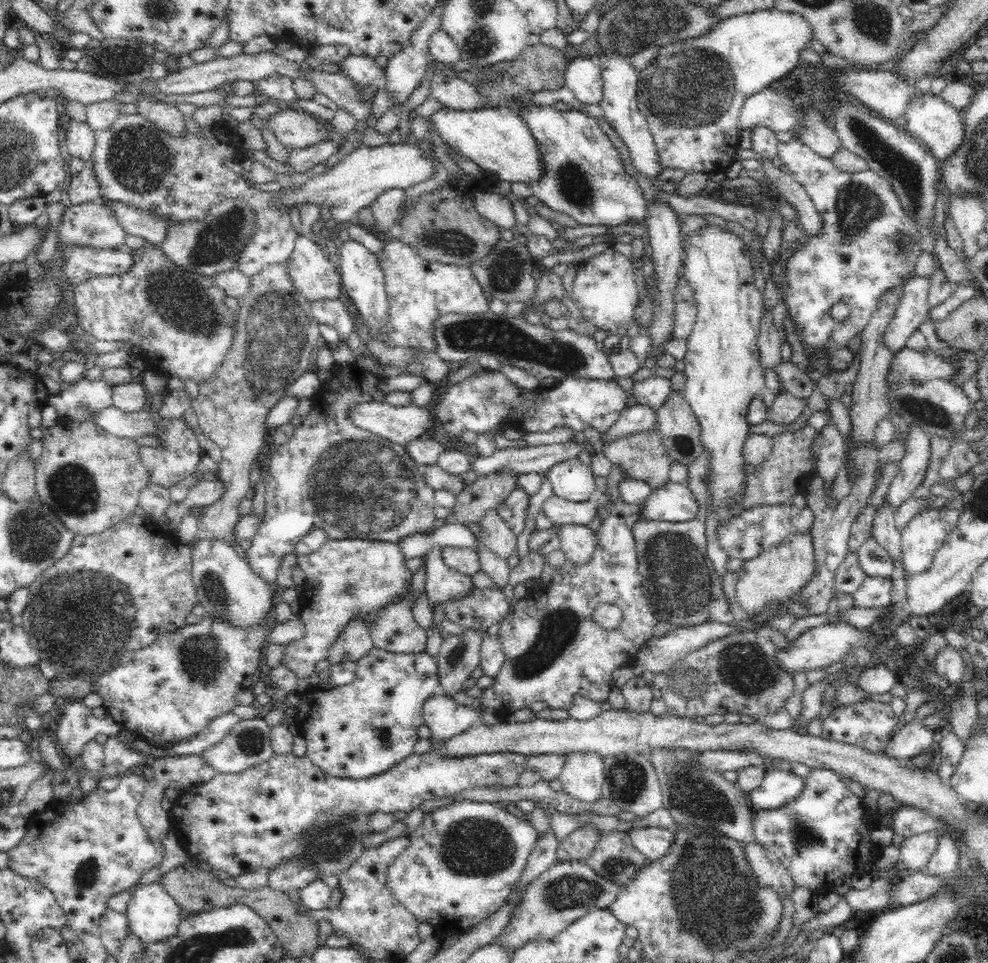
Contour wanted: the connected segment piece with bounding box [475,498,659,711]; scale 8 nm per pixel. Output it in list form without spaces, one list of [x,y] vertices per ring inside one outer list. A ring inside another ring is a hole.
[[[619,498],[613,506],[612,513],[601,524],[598,532],[595,534],[596,550],[594,550],[594,554],[592,554],[592,558],[590,558],[590,562],[586,562],[584,566],[574,566],[569,560],[566,560],[566,564],[561,569],[554,569],[553,579],[549,583],[541,582],[538,578],[537,584],[528,590],[524,598],[515,600],[514,613],[506,616],[506,618],[500,622],[502,626],[498,632],[498,635],[500,635],[500,641],[502,641],[502,649],[504,649],[504,653],[506,653],[506,662],[504,662],[502,670],[500,670],[500,672],[495,676],[494,684],[492,684],[490,688],[475,692],[480,702],[485,704],[485,706],[490,706],[494,710],[500,710],[500,708],[504,706],[504,708],[508,708],[508,710],[515,711],[520,708],[528,707],[529,704],[532,704],[532,702],[544,702],[547,708],[564,708],[564,710],[567,710],[567,708],[570,708],[574,695],[586,696],[592,700],[598,701],[607,700],[608,694],[610,694],[610,691],[614,687],[612,678],[614,670],[616,670],[618,666],[624,667],[625,665],[633,664],[635,653],[642,645],[654,637],[654,628],[656,628],[656,624],[659,622],[658,618],[651,610],[652,604],[650,604],[648,597],[646,597],[646,593],[644,593],[644,580],[642,580],[642,575],[639,573],[635,542],[632,533],[630,532],[630,527],[634,524],[634,522],[638,519],[642,519],[639,518],[639,510],[642,505],[643,502],[639,506],[630,505],[621,501]],[[598,604],[613,604],[614,606],[618,606],[618,609],[622,612],[622,622],[620,622],[615,629],[606,629],[599,626],[597,622],[592,619],[592,615],[594,615],[595,611],[599,608]]]

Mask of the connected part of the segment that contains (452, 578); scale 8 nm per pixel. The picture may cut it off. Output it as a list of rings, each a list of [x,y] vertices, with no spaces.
[[[440,546],[426,552],[427,567],[425,591],[430,602],[442,602],[450,597],[461,597],[472,587],[471,576],[464,576],[453,568],[448,568],[441,559]]]

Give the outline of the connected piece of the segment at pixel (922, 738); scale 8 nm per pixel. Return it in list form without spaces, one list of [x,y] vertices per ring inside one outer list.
[[[911,719],[892,733],[882,753],[890,758],[905,759],[918,754],[918,751],[934,747],[932,736],[933,731],[924,728],[918,719]]]

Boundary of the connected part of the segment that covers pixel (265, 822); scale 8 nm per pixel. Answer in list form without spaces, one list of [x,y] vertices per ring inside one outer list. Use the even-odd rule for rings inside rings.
[[[434,750],[418,754],[415,751],[407,756],[404,760],[397,762],[383,773],[368,777],[368,778],[348,778],[326,774],[321,768],[318,768],[309,758],[298,756],[295,754],[274,754],[270,760],[248,768],[244,772],[227,773],[218,771],[210,781],[198,781],[189,787],[185,787],[182,792],[179,792],[178,797],[172,801],[173,807],[170,810],[170,822],[172,822],[172,832],[176,834],[178,841],[182,844],[184,850],[192,859],[192,861],[206,862],[211,865],[216,871],[222,871],[229,874],[231,877],[238,875],[250,874],[257,870],[264,869],[266,871],[275,870],[279,865],[288,863],[289,861],[302,861],[306,866],[312,867],[316,871],[316,879],[321,879],[329,876],[339,876],[346,873],[362,857],[362,854],[367,850],[363,839],[373,833],[369,828],[370,817],[375,812],[383,812],[384,814],[395,814],[400,811],[412,811],[417,807],[420,808],[422,802],[432,800],[432,798],[444,798],[472,790],[474,788],[494,788],[494,786],[518,786],[518,778],[526,770],[526,756],[515,752],[499,752],[475,754],[466,756],[444,755],[444,753],[436,753]]]

